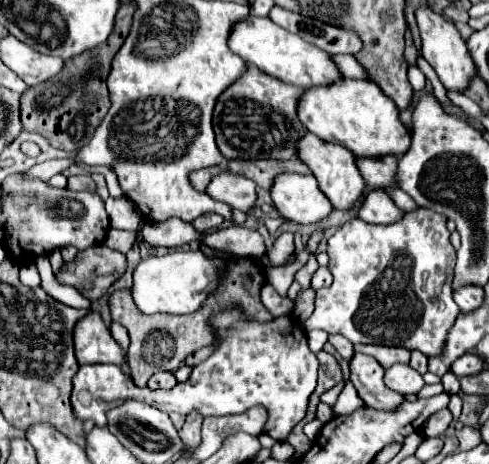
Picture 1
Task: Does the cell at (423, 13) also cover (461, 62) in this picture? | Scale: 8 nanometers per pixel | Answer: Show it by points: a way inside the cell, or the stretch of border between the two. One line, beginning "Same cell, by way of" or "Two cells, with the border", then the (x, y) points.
Same cell, by way of (432, 16), (437, 27)

